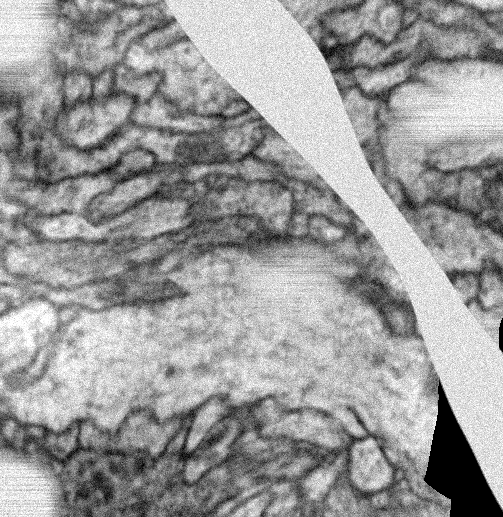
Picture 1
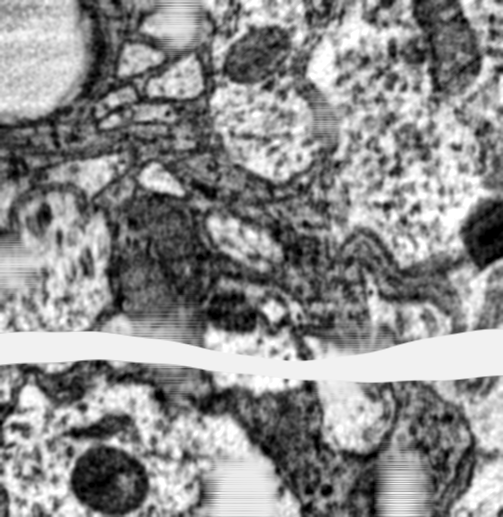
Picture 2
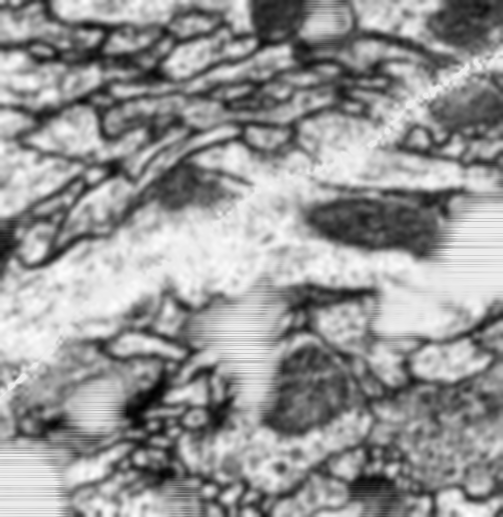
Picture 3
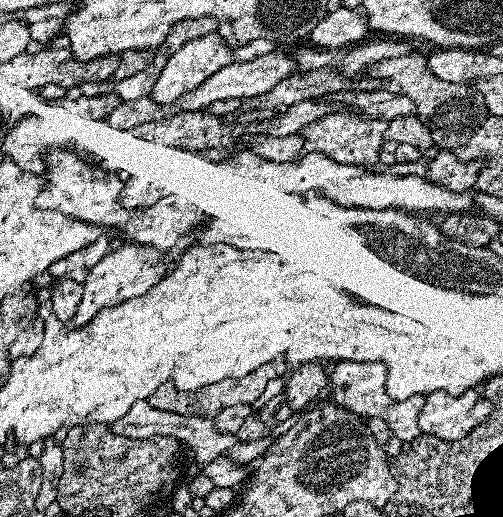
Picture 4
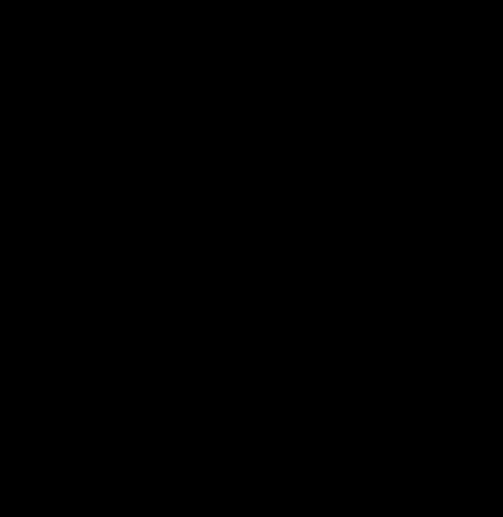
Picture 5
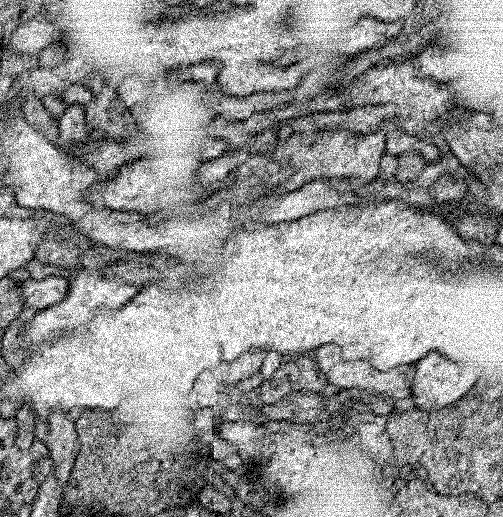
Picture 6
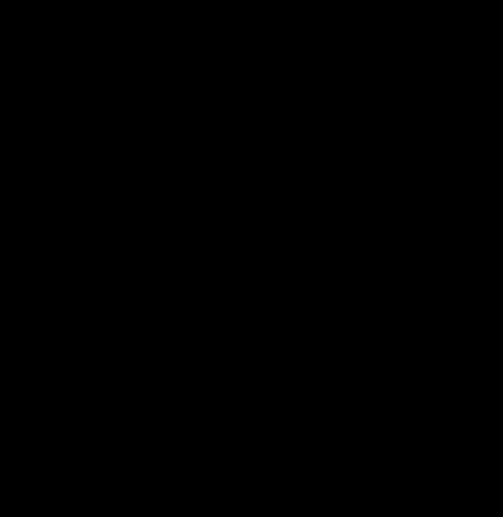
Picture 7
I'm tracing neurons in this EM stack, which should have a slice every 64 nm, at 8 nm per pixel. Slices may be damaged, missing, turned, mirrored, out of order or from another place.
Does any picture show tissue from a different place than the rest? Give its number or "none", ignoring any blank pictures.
2

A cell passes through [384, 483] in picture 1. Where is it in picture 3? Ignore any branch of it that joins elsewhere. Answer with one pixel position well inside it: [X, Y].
[445, 365]

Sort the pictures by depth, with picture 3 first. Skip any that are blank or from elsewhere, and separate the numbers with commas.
3, 4, 6, 1

